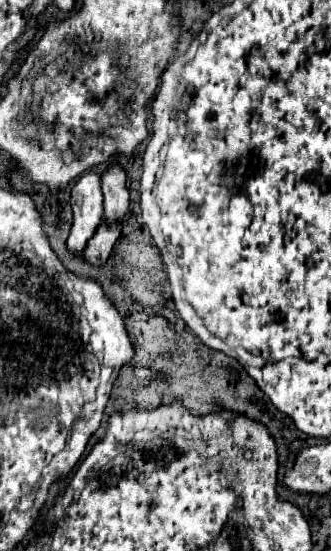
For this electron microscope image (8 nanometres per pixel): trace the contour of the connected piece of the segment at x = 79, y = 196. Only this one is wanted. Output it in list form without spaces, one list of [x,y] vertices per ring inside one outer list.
[[[95,173],[83,175],[71,189],[73,207],[73,227],[67,239],[67,249],[73,255],[83,255],[87,241],[95,235],[97,227],[103,223],[103,195],[101,179]]]

